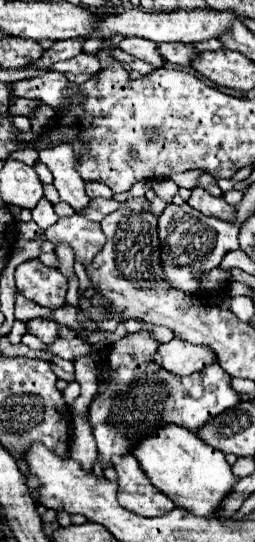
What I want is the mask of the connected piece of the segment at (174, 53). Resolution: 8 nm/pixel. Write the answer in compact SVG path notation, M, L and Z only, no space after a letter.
M180 42L160 44L158 48L160 48L160 54L164 56L164 60L168 60L170 64L176 64L176 66L190 66L190 62L198 54L198 50L192 44L180 44Z

